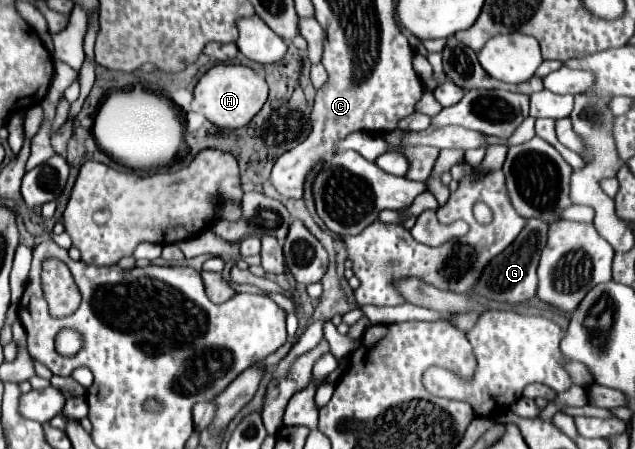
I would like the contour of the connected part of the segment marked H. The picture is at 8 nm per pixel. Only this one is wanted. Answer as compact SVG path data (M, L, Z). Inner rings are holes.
M217 64L209 68L195 84L191 110L201 112L209 122L213 122L219 128L241 128L255 116L255 112L259 112L265 100L267 82L261 76L257 76L251 68L241 64Z

